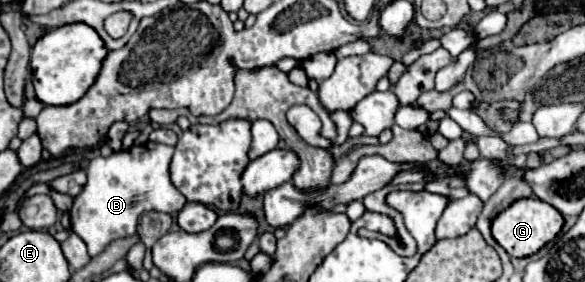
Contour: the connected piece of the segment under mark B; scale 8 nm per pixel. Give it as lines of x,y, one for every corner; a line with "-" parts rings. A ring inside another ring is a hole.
146,141
130,149
112,153
110,157
96,157
88,163
88,183
74,199
70,209
72,231
82,237
90,257
104,251
108,243
136,233
138,217
148,211
164,211
176,215
184,205
184,195
170,181
170,161
174,147

